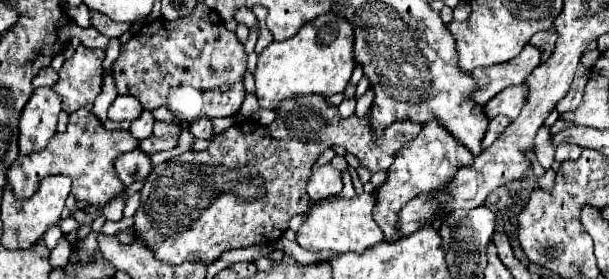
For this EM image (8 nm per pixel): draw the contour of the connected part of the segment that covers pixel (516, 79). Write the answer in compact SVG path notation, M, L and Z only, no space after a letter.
M527 44L523 52L515 60L509 60L507 64L497 64L491 68L475 68L473 72L469 72L477 84L475 102L485 104L507 86L525 84L533 68L537 68L541 63L541 56L541 50L537 46Z

